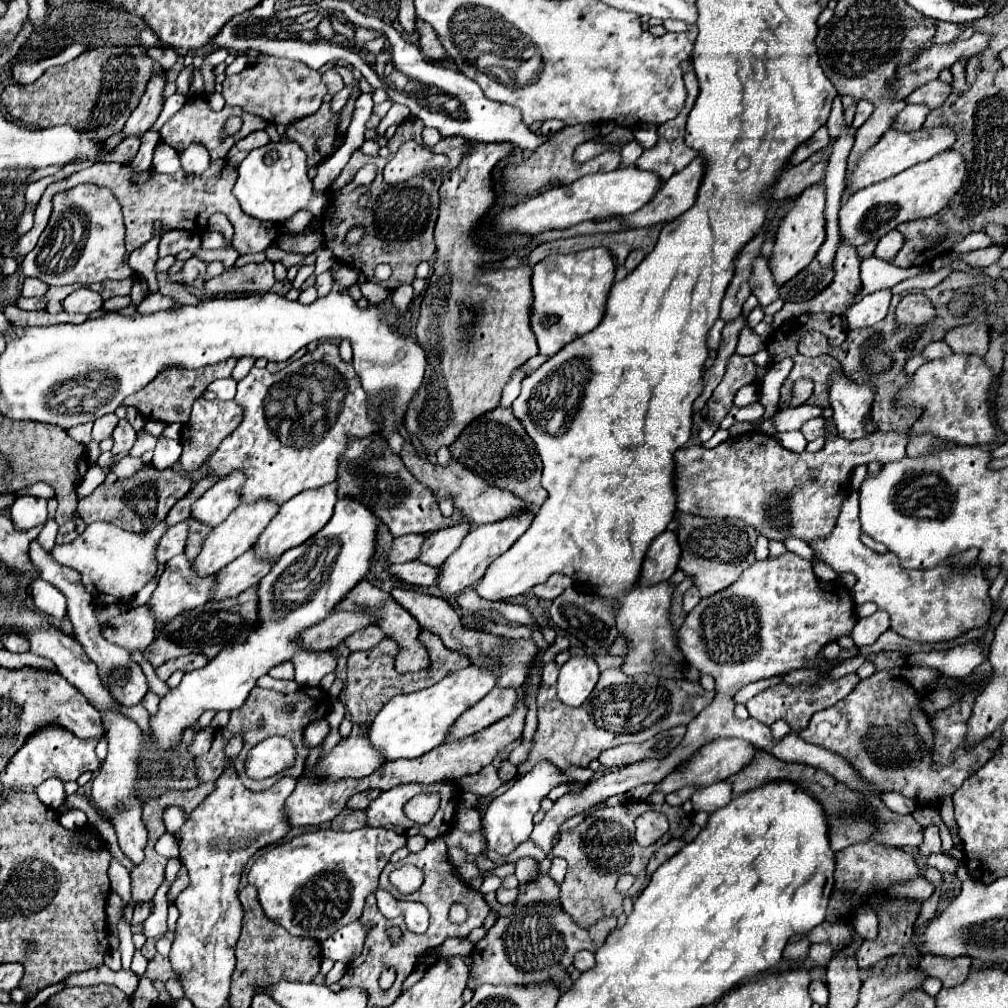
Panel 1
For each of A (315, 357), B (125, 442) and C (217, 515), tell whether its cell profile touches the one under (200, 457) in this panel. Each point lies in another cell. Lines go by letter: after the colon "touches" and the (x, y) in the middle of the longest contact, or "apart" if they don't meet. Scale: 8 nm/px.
A: touches (231, 432)
B: apart
C: apart

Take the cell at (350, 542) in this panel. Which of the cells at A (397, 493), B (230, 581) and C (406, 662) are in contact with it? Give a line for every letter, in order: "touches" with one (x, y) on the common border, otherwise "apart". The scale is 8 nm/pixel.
A: touches (363, 505)
B: touches (266, 573)
C: touches (349, 592)

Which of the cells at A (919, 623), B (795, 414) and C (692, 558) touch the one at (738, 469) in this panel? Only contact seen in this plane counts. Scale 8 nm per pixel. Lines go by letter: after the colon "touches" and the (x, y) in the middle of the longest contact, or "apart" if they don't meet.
A: touches (835, 520)
B: touches (809, 420)
C: touches (720, 518)

